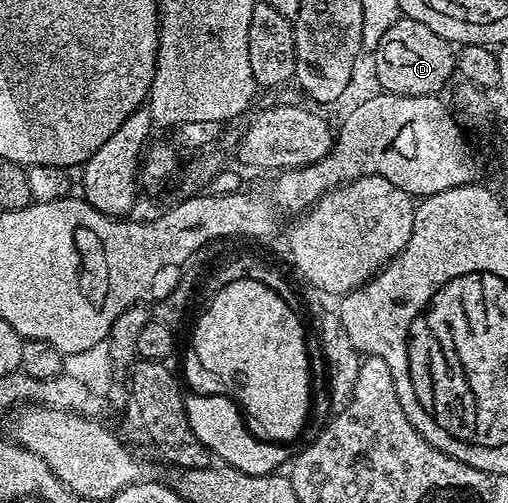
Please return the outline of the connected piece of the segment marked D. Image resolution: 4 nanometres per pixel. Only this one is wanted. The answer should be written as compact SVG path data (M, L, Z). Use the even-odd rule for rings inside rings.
M400 17L400 19L387 30L382 42L374 51L375 74L384 93L395 96L432 96L442 93L447 82L457 72L457 52L450 40L435 34L429 26L417 22L416 19Z

